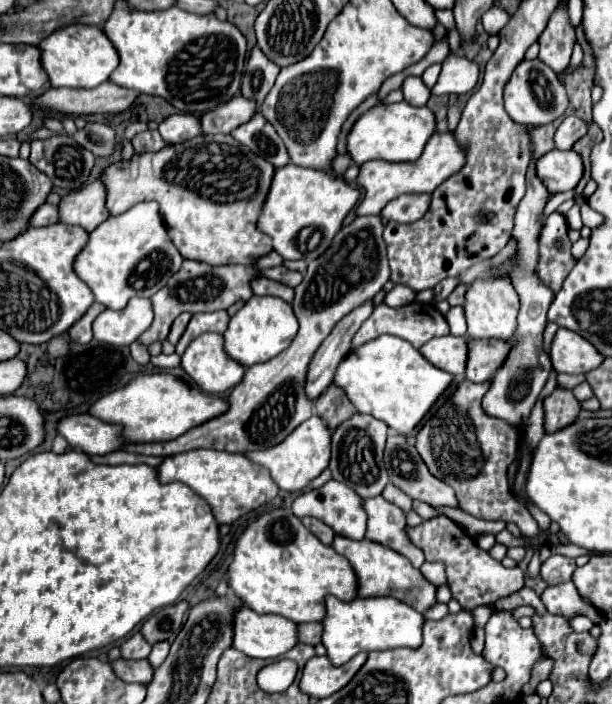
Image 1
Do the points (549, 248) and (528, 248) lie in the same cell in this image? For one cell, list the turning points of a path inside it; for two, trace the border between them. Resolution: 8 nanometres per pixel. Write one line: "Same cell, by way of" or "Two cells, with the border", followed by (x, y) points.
Two cells, with the border (545, 220), (545, 226), (539, 239), (540, 259), (536, 272), (540, 280), (555, 293)

